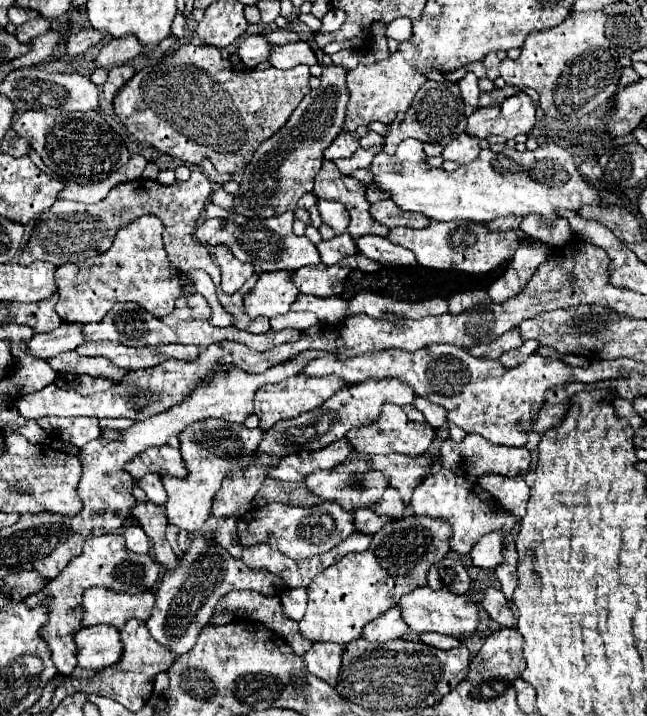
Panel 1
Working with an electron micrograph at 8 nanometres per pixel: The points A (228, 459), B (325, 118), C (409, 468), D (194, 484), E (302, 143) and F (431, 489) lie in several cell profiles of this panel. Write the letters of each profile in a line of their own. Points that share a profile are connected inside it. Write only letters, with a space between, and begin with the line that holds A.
A D
B E
C
F

